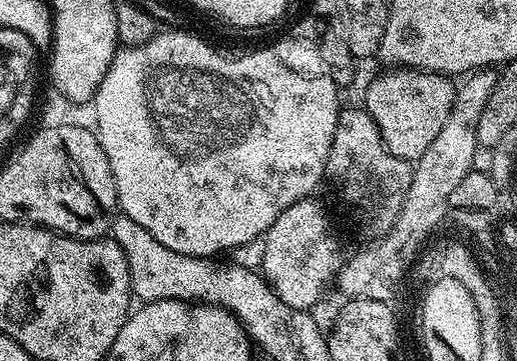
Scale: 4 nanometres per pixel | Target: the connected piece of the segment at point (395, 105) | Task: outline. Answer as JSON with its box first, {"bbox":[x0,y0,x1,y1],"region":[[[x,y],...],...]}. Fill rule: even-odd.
{"bbox":[363,68,457,163],"region":[[[392,68],[389,74],[380,74],[368,86],[363,105],[380,129],[386,148],[394,156],[415,163],[430,148],[434,136],[442,132],[446,116],[456,99],[457,87],[451,77],[429,74],[419,68]],[[453,82],[453,86],[452,86]]]}

